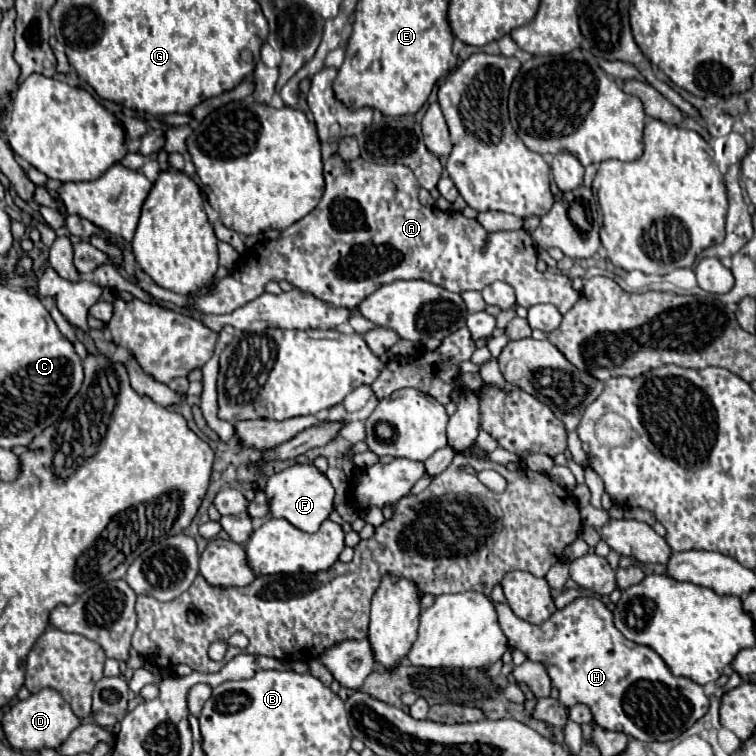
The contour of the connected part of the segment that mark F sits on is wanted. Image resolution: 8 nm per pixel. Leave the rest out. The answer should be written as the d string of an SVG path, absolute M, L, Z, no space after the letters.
M294 464L274 476L268 478L268 484L264 488L264 494L270 502L270 516L272 518L284 518L292 526L314 534L320 524L328 518L328 514L334 510L334 488L330 480L316 470L312 464Z

